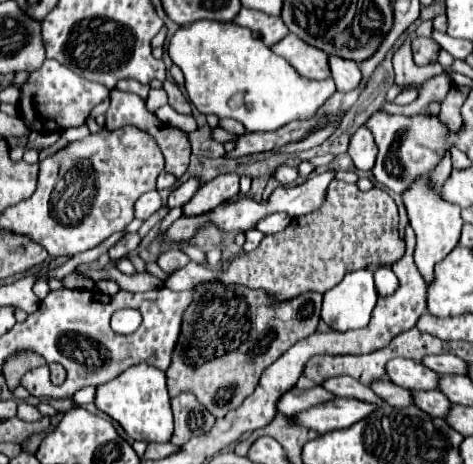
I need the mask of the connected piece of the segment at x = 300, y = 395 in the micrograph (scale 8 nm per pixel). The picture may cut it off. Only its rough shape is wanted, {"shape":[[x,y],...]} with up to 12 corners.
{"shape":[[323,387],[287,389],[277,411],[291,417],[333,399]]}

